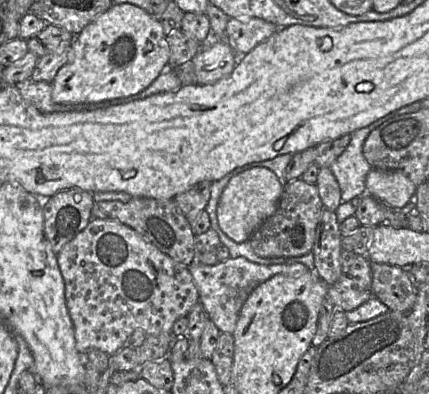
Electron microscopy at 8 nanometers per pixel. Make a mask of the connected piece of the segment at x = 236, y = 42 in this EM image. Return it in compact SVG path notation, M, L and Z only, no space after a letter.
M230 18L226 26L226 36L234 53L242 56L252 51L278 29L275 24L260 18Z

